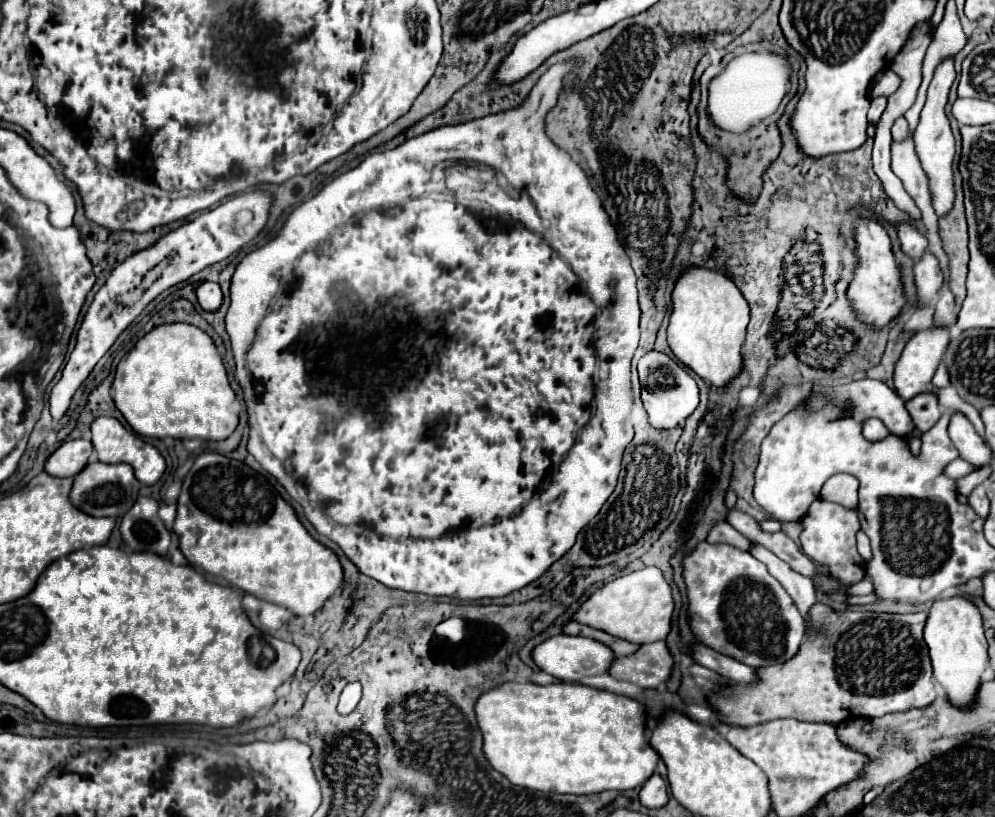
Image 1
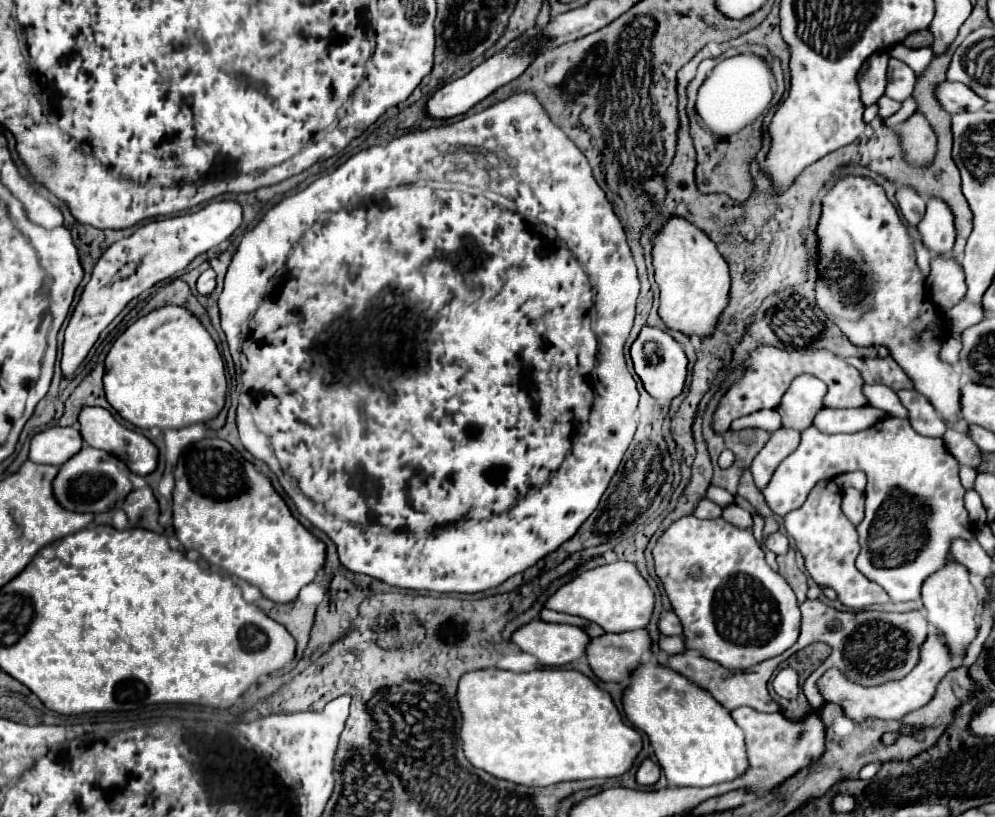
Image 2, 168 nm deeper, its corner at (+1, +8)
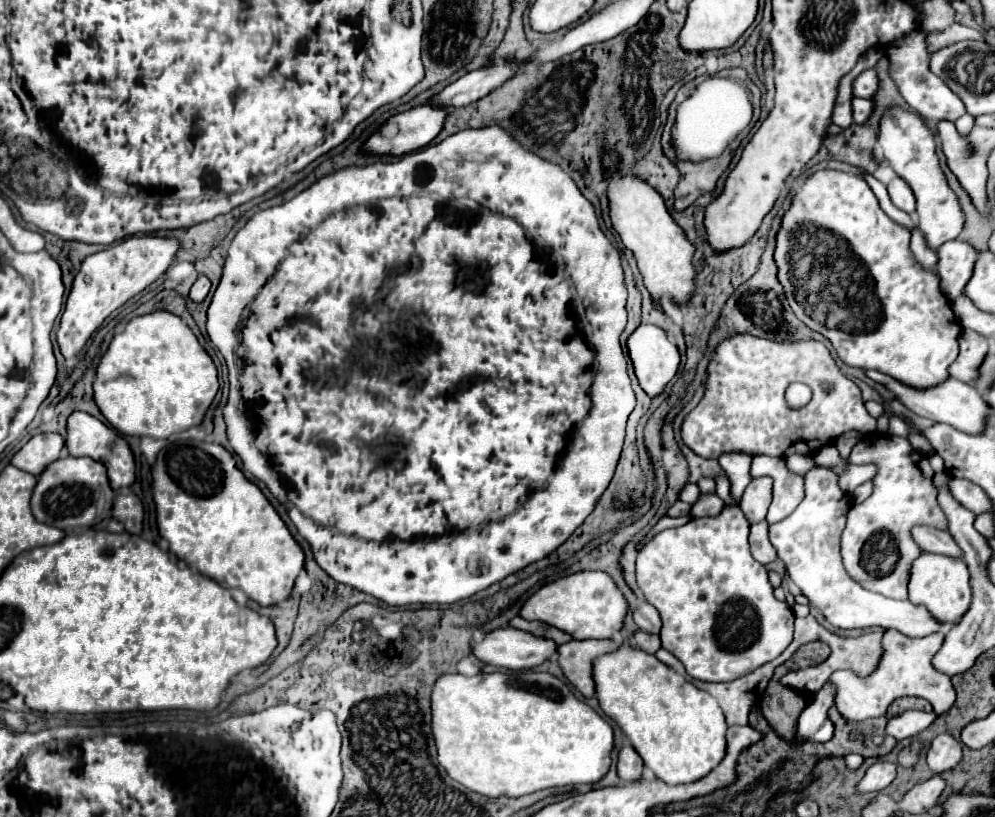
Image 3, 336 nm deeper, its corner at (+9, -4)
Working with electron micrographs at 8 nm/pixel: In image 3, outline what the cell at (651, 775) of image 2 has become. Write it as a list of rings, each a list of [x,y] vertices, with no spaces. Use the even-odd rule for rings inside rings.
[[[624,743],[622,749],[618,751],[618,777],[622,783],[634,783],[642,779],[644,775],[644,763],[642,757],[634,751],[630,743]]]

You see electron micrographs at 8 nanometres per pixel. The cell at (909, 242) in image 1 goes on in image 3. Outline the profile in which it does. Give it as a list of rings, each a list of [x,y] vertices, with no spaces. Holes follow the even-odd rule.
[[[894,177],[894,179],[888,183],[888,193],[890,193],[892,203],[894,203],[898,209],[902,209],[902,211],[906,211],[906,213],[910,213],[910,215],[916,211],[916,199],[914,199],[914,195],[912,195],[910,185],[908,185],[904,179]]]

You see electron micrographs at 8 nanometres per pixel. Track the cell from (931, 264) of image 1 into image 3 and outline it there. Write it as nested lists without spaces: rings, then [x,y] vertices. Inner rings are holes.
[[[898,105],[890,107],[880,119],[878,147],[882,149],[884,159],[892,165],[892,169],[912,187],[916,197],[918,227],[924,233],[926,243],[942,245],[948,239],[956,239],[964,227],[964,211],[940,167],[936,155],[936,137],[924,119]]]

